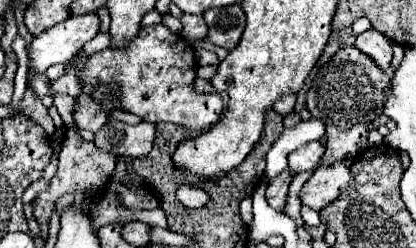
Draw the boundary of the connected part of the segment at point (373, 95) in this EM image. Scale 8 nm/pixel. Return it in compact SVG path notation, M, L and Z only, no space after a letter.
M342 48L324 68L318 70L318 74L314 76L312 80L312 86L308 90L308 110L314 118L322 120L324 126L326 126L326 138L328 138L328 146L326 146L326 154L324 158L320 160L320 164L310 171L301 172L295 175L293 178L288 192L288 199L284 209L285 214L288 214L290 218L298 222L298 226L304 226L304 221L302 220L300 210L301 210L301 200L299 193L302 189L304 183L310 178L310 176L315 172L315 170L326 164L326 160L334 160L334 156L338 158L346 158L346 156L358 156L362 154L366 148L368 148L368 132L370 132L370 122L374 122L378 116L382 116L382 106L386 102L386 90L392 86L390 82L390 76L378 68L378 64L374 64L374 60L370 60L370 56L362 54L358 48Z

